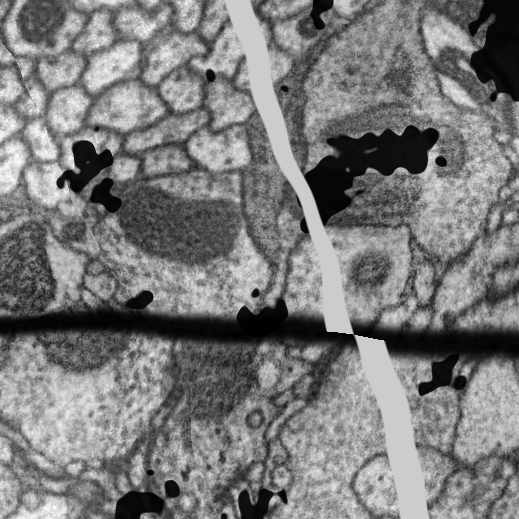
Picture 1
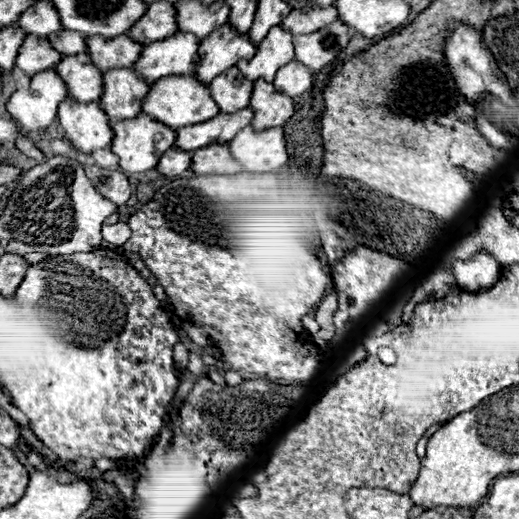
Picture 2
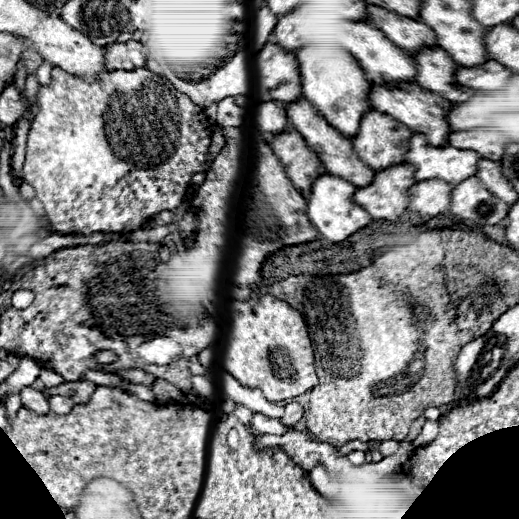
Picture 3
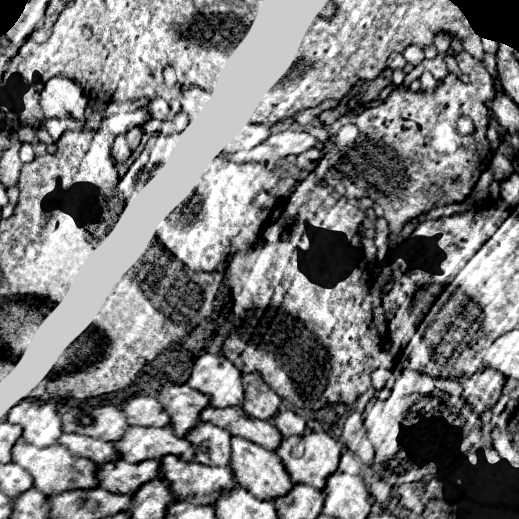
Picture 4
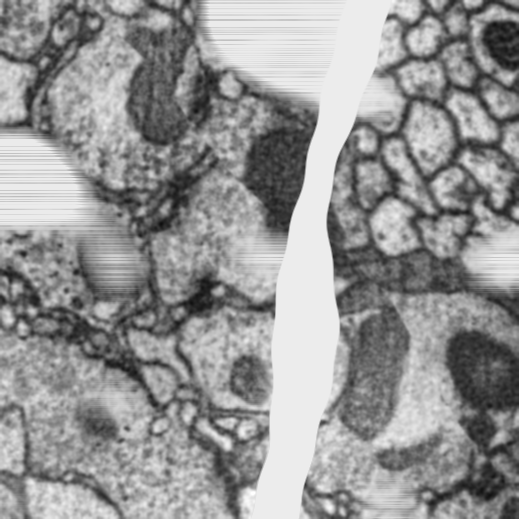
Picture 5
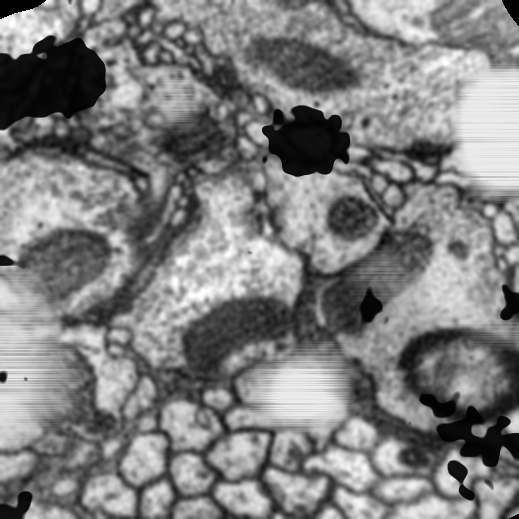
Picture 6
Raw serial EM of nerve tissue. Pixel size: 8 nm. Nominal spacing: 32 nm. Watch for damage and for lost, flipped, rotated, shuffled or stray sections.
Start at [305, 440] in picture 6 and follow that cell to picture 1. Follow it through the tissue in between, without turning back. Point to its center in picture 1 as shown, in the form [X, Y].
[185, 94]

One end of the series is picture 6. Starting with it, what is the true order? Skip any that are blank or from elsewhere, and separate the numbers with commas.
6, 4, 5, 2, 3, 1

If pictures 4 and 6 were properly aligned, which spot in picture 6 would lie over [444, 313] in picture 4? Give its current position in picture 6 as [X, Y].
[62, 260]

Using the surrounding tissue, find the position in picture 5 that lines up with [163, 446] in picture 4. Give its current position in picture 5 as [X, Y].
[493, 220]

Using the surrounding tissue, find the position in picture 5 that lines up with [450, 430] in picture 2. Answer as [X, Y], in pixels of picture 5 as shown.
[97, 503]

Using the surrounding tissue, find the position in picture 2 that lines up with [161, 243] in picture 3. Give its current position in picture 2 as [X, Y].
[207, 375]

